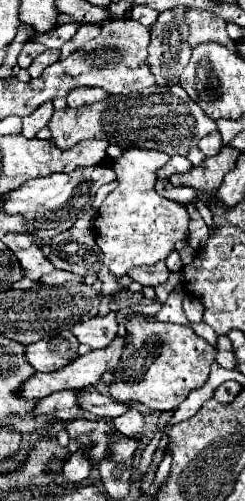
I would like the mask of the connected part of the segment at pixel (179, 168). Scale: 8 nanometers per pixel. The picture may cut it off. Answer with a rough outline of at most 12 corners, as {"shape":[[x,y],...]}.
{"shape":[[172,157],[158,177],[188,173],[192,163],[186,157]]}

